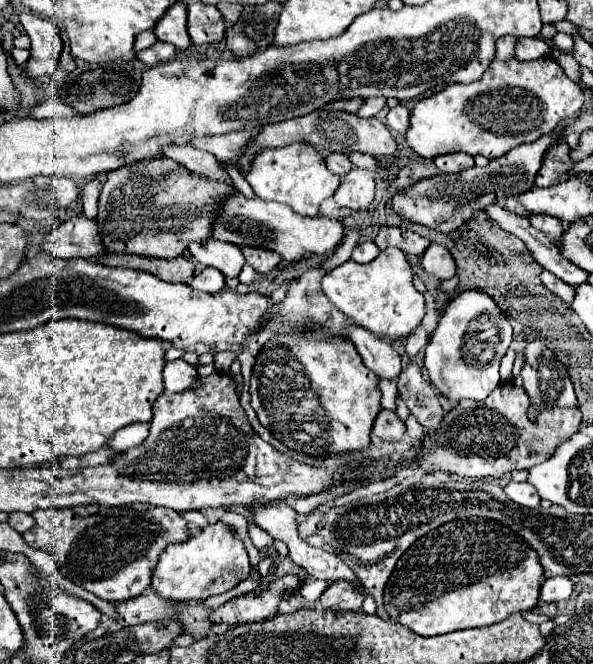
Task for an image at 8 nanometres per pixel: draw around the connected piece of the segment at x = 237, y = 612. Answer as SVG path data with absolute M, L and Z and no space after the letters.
M286 575L274 583L260 585L258 589L226 601L222 607L210 613L212 625L242 625L256 623L272 617L284 597L298 587L298 577Z

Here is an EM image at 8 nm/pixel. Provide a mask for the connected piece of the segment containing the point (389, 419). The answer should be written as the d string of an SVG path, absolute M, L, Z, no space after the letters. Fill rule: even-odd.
M382 409L380 415L374 421L374 431L372 435L376 435L380 441L390 441L390 443L398 443L404 439L404 423L398 419L396 413Z

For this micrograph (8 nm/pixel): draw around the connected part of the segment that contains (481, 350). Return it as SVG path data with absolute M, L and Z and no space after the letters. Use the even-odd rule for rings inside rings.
M464 291L456 299L452 299L444 313L438 319L438 327L428 339L428 345L424 349L424 367L428 371L428 377L432 385L438 389L440 395L450 399L452 403L458 403L462 399L472 399L472 401L484 401L498 385L500 385L500 359L506 355L508 345L512 341L512 327L508 319L504 319L502 311L488 299L488 295L480 291Z

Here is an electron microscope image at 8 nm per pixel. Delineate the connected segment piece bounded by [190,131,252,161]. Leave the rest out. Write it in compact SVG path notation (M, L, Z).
M236 131L236 133L226 133L226 135L212 135L212 137L194 137L190 145L202 151L210 151L212 155L218 157L218 161L230 161L242 153L242 147L250 139L252 139L250 133Z

